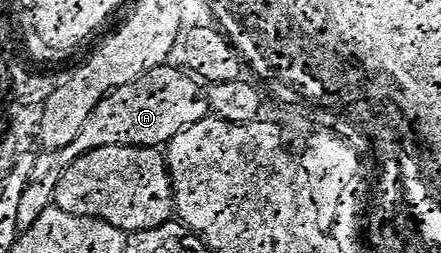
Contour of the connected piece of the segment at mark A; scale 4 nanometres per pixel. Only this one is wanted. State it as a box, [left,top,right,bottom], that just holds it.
[49,63,211,171]

